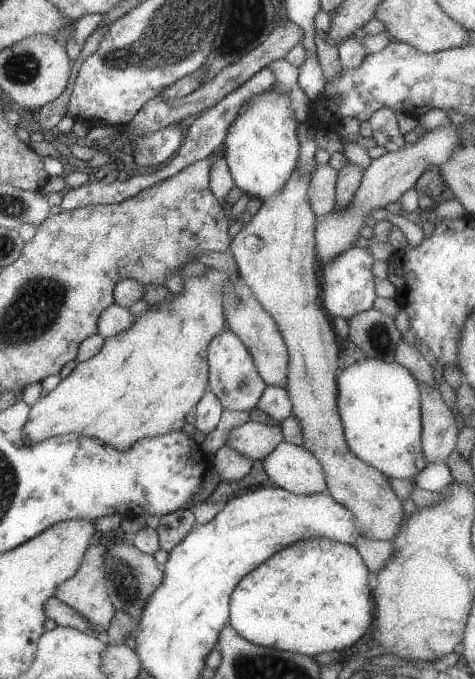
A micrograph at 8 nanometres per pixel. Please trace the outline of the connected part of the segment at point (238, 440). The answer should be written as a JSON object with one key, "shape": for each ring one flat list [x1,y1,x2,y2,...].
{"shape":[[249,420,242,426,236,426,228,432,226,444,238,454,250,460,263,460,283,441,281,424,271,422,264,424]]}

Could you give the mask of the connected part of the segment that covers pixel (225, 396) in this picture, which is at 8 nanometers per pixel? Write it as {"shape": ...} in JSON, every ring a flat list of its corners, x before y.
{"shape":[[229,328,216,334,208,344,208,383,225,409,231,411,252,410,257,406,267,384,260,376,250,351,233,330]]}

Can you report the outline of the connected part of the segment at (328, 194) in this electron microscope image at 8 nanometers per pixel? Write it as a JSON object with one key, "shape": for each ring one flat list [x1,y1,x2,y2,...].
{"shape":[[329,164,319,165,310,176,308,202,317,218,335,209,337,178,338,171]]}

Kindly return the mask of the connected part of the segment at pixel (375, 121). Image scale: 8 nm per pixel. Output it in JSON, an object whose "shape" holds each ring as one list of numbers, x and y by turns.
{"shape":[[385,106,378,108,368,119,368,124,372,126,372,138,386,150,394,152,406,144,400,128,398,128,396,113,390,108]]}

